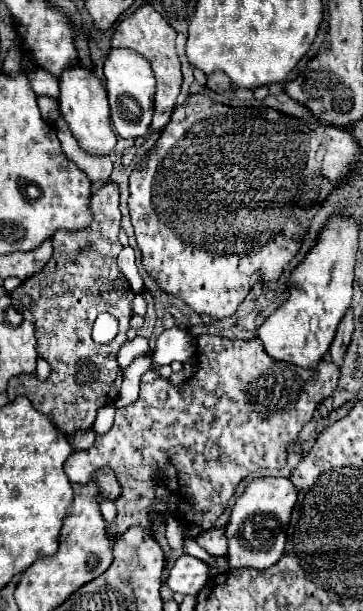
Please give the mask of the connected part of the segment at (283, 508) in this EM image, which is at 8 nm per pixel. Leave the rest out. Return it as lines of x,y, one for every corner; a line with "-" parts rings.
258,477
246,487
246,491
236,499
224,527
228,539
228,569
268,569
282,557
294,501
296,491
292,481
286,477

